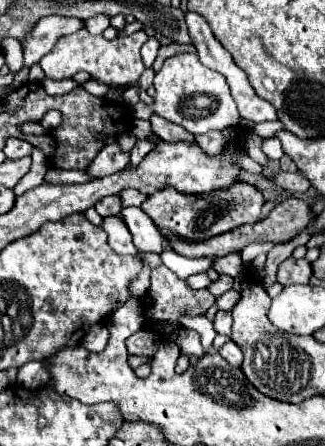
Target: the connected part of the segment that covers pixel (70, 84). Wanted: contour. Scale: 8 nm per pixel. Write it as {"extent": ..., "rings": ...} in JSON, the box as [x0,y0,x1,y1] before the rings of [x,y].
{"extent":[43,77,81,95],"rings":[[[49,77],[43,79],[43,87],[45,87],[45,91],[48,95],[64,95],[69,93],[71,89],[79,87],[79,85],[81,85],[81,83],[77,83],[77,81],[73,81],[73,79],[64,79],[60,81],[49,79]]]}

